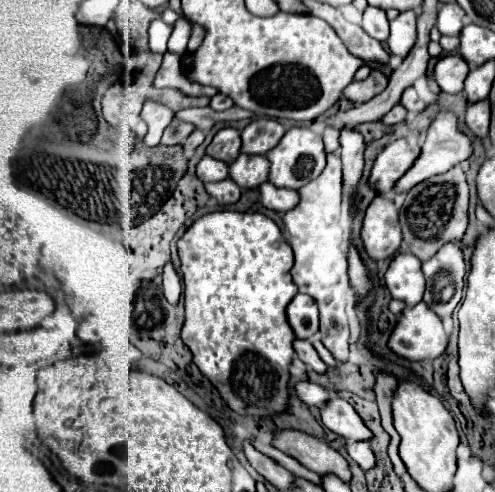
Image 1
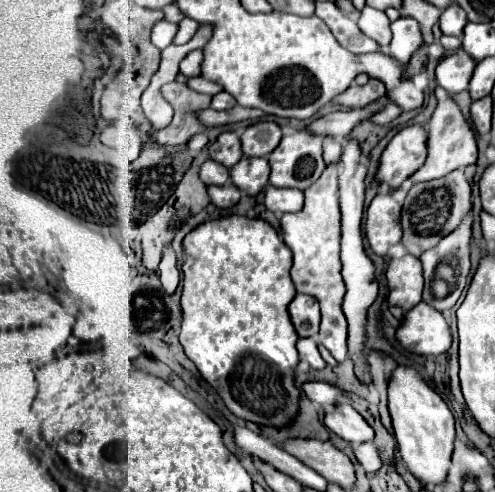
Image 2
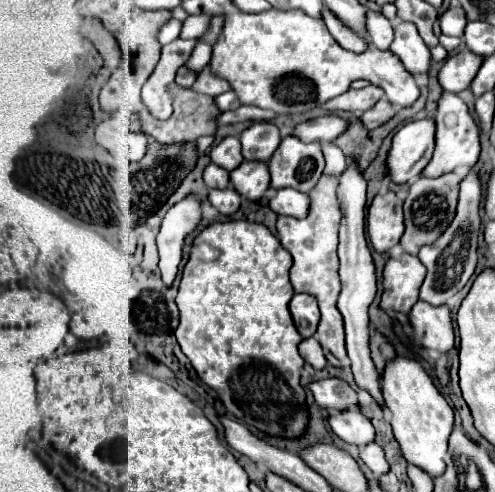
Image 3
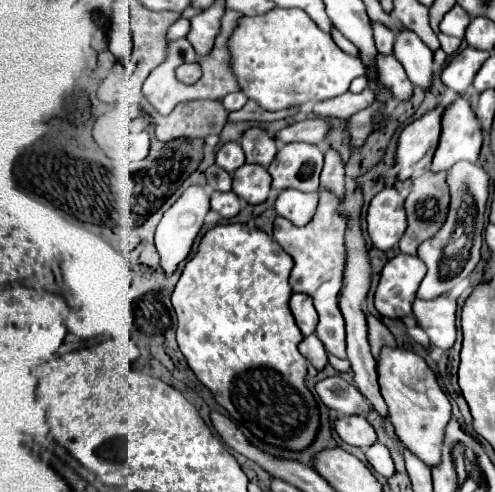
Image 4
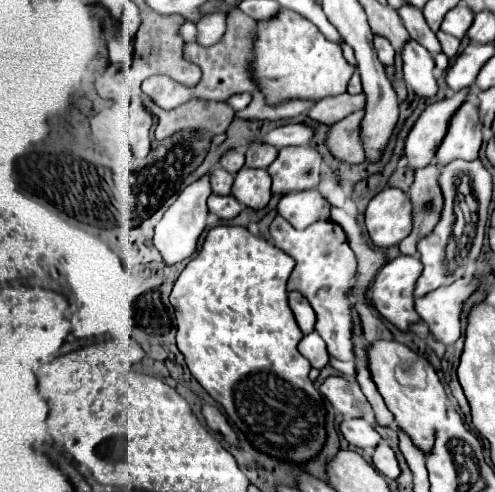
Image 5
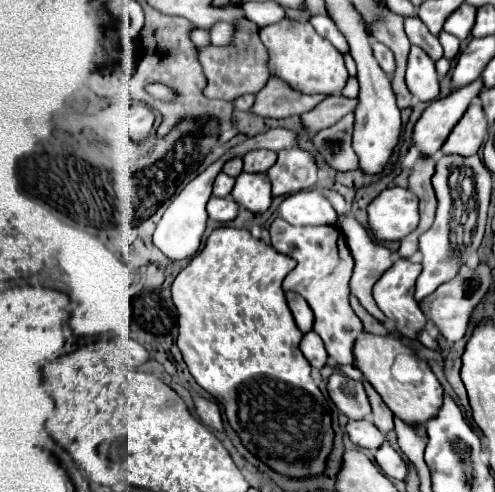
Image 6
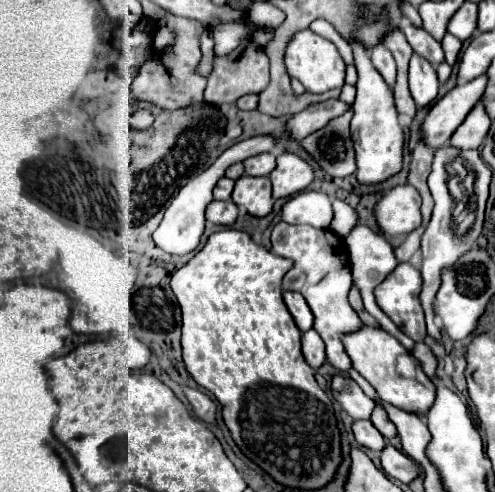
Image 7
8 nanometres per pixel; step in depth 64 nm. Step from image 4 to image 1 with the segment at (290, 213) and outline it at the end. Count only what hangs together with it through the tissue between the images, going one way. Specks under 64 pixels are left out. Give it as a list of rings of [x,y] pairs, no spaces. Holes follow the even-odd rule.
[[[264,182],[260,186],[260,202],[268,210],[284,214],[284,212],[296,208],[296,204],[300,202],[300,194],[298,194],[298,190],[282,190],[270,182]]]

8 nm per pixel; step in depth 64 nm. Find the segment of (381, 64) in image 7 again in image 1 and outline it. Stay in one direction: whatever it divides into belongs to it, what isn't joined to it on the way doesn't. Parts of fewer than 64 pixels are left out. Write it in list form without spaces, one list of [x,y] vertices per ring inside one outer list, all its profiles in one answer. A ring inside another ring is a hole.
[[[368,6],[368,8],[364,10],[364,16],[362,16],[360,26],[362,26],[362,30],[364,30],[368,36],[372,36],[372,38],[376,38],[376,40],[380,40],[380,42],[386,42],[386,38],[388,38],[388,34],[390,34],[390,32],[388,32],[386,12],[380,10],[380,8]]]

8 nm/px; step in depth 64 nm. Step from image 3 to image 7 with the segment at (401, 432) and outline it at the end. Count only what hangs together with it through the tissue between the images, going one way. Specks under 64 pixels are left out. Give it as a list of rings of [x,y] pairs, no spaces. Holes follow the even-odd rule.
[[[362,326],[356,332],[344,334],[342,344],[352,360],[352,368],[374,386],[374,390],[378,392],[378,396],[382,400],[386,400],[406,412],[414,412],[414,414],[428,412],[428,408],[432,406],[432,400],[436,398],[436,388],[428,380],[428,376],[424,376],[424,372],[416,372],[414,378],[404,378],[396,372],[396,358],[398,358],[398,354],[404,354],[406,350],[394,336],[390,336],[382,328]]]

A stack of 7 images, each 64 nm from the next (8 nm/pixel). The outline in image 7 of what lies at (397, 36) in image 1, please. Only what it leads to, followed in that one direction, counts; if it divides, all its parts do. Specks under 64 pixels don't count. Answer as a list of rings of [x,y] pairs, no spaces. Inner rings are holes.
[[[412,54],[412,60],[410,60],[408,80],[410,80],[410,92],[412,92],[416,106],[424,108],[436,98],[436,94],[438,94],[436,70],[432,66],[428,66],[426,60],[420,60],[420,56],[416,56],[416,54]]]

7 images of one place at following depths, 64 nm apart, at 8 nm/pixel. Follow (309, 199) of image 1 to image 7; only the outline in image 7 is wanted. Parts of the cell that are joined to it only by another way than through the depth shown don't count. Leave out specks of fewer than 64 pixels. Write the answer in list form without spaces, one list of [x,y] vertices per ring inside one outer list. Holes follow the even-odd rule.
[[[278,222],[272,230],[272,250],[276,256],[290,258],[294,262],[292,270],[284,276],[282,290],[296,290],[306,298],[310,310],[314,312],[314,330],[326,344],[328,362],[336,370],[348,372],[350,360],[344,352],[344,346],[340,344],[340,332],[352,332],[352,328],[360,328],[360,318],[348,304],[352,274],[348,268],[344,240],[330,230],[318,230],[312,226],[290,226],[286,222]]]

